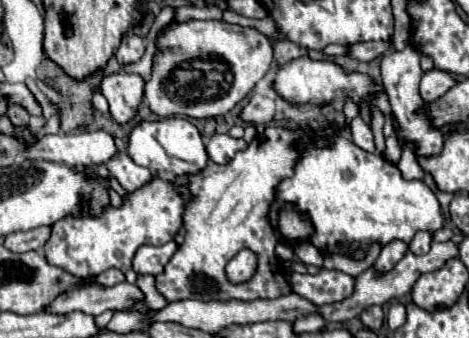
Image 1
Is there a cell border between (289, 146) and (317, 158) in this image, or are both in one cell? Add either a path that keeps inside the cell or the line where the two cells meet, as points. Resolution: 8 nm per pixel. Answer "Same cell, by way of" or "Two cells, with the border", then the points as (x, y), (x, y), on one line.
Two cells, with the border (290, 177), (294, 175), (295, 165), (301, 156), (300, 142), (305, 137), (310, 137), (313, 143), (320, 148), (330, 147), (333, 139), (336, 138)

